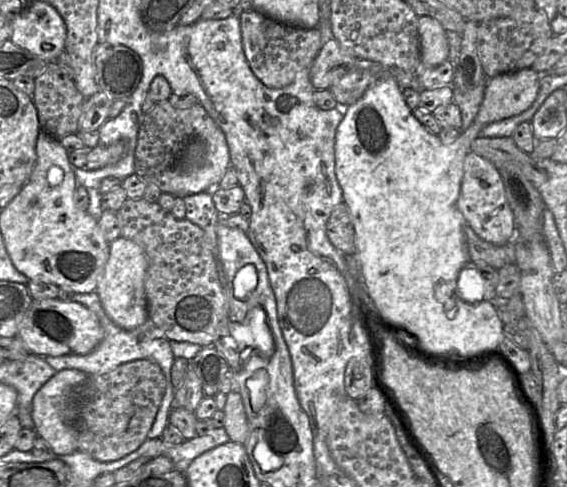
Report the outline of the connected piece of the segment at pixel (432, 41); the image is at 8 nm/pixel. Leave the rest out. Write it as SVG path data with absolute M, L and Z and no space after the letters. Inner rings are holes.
M434 18L418 19L421 67L435 67L448 60L449 42L447 31Z

